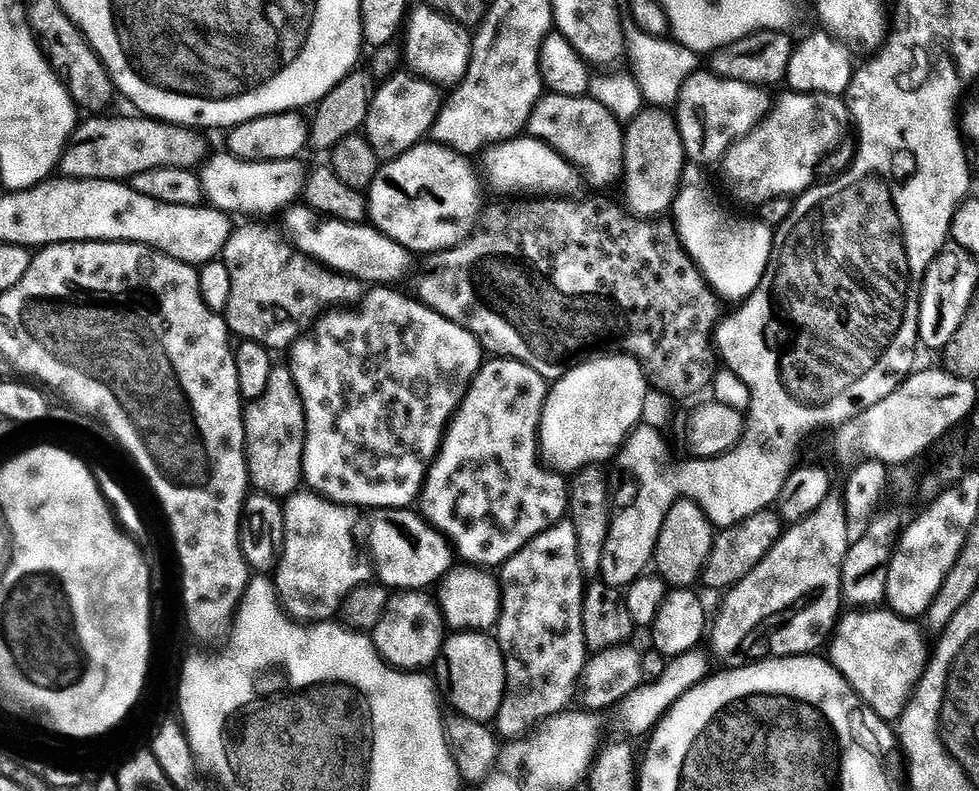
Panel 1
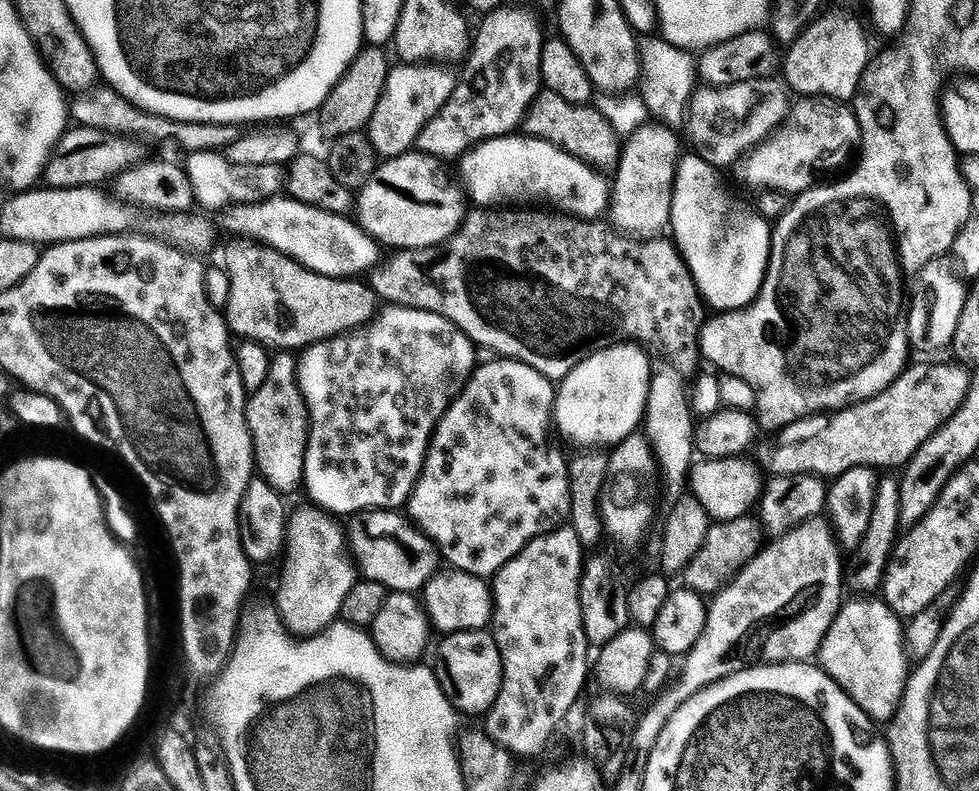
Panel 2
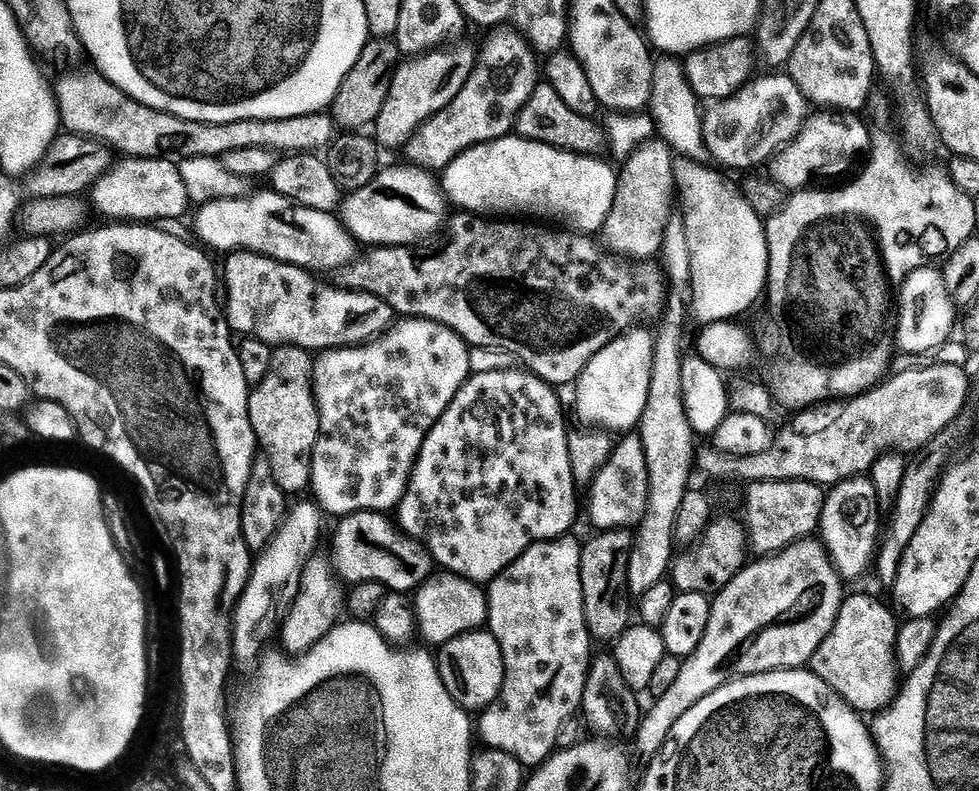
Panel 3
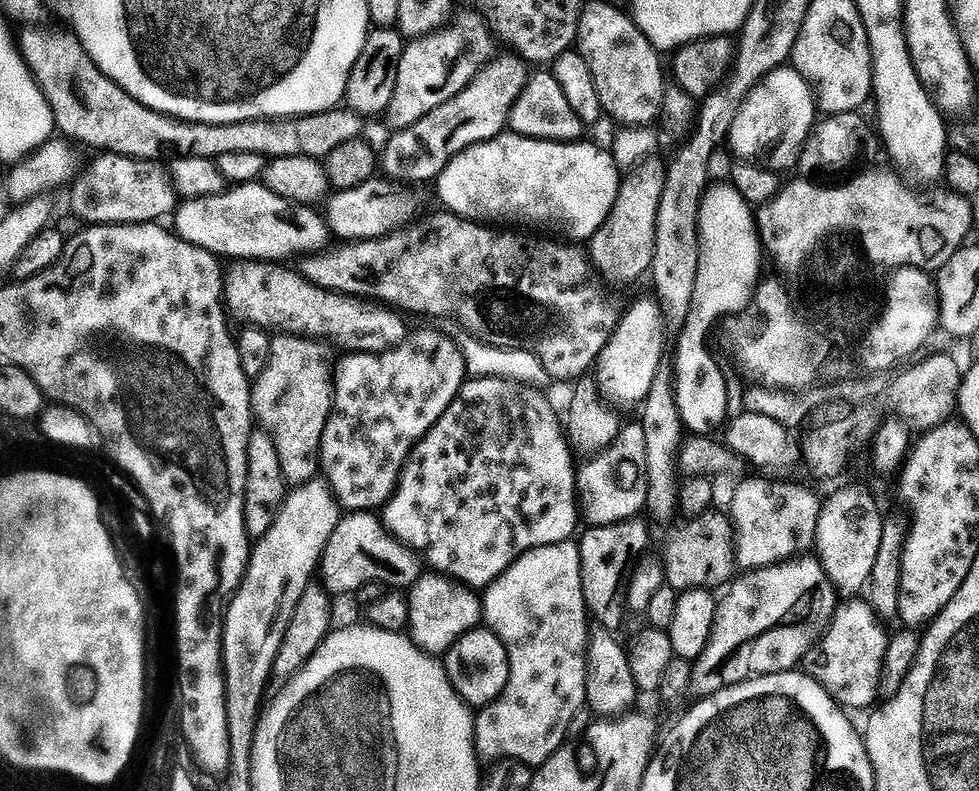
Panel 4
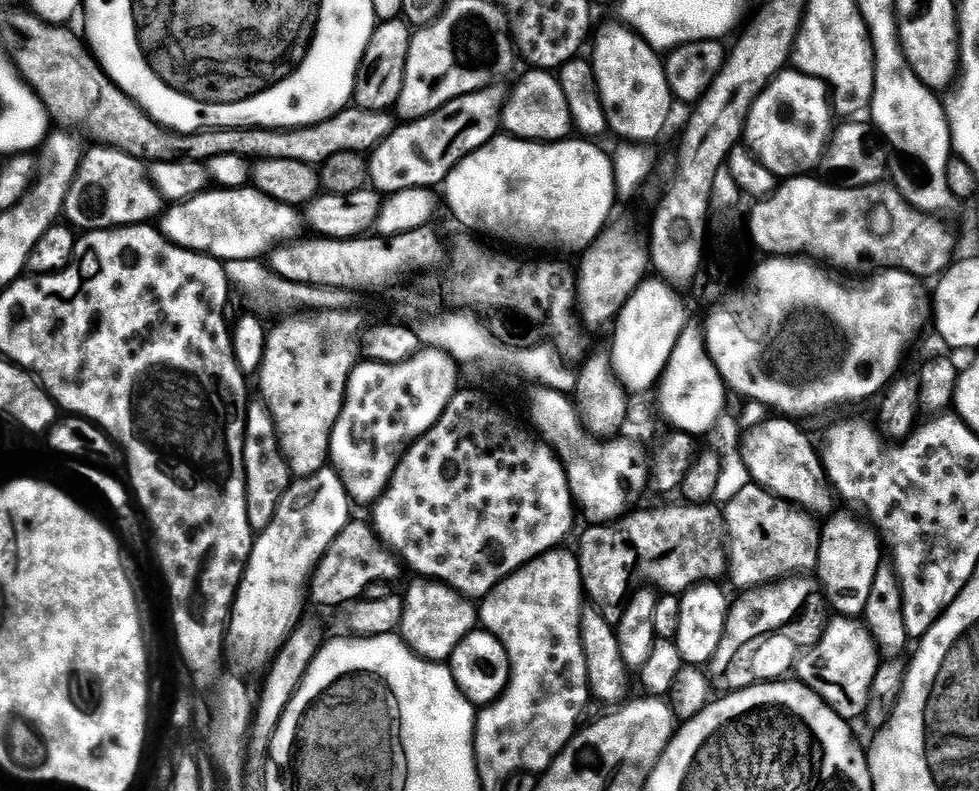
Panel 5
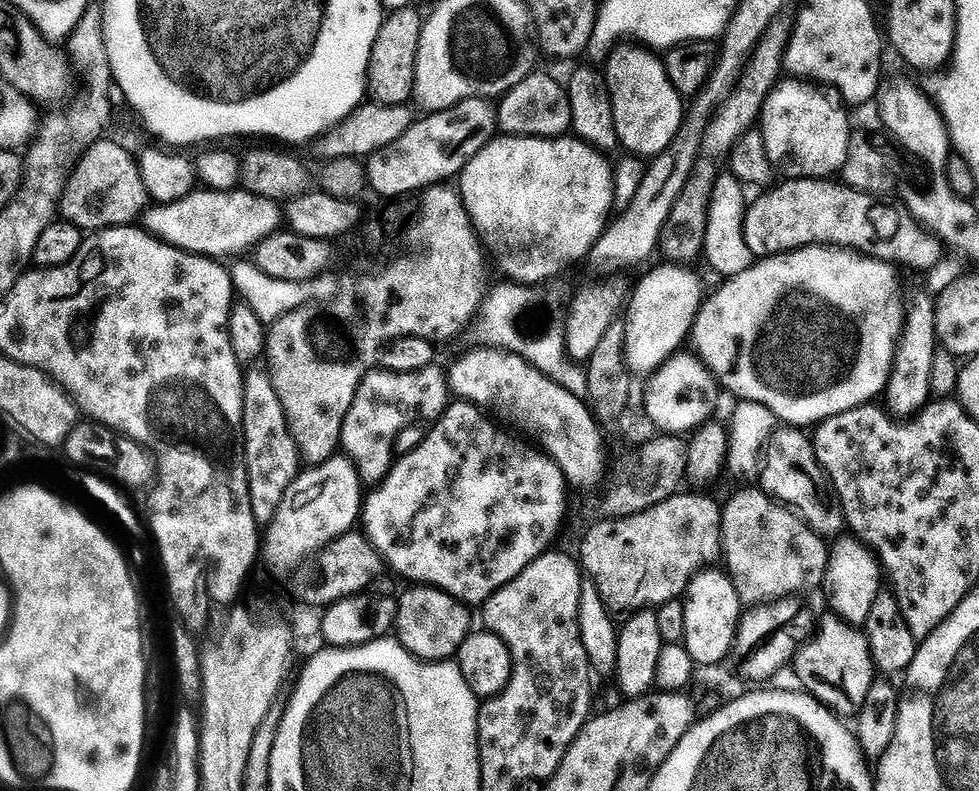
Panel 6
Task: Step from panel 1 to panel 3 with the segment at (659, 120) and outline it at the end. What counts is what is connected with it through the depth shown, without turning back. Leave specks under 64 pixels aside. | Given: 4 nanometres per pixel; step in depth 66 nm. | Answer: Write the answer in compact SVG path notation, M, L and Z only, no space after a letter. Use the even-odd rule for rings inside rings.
M660 138L646 141L631 157L623 161L616 181L614 206L610 210L608 220L602 229L604 240L612 236L612 243L607 247L613 253L619 254L621 257L633 257L637 261L644 262L649 259L647 256L654 255L656 251L659 253L665 247L664 231L667 230L668 219L672 216L672 196L674 198L677 195L676 161L677 157L674 155L671 145L665 144Z

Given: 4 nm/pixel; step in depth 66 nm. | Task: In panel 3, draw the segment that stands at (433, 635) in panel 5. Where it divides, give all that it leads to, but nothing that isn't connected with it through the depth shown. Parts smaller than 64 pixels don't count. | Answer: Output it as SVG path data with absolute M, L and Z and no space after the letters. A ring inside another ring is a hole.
M441 571L433 575L426 583L419 585L414 596L414 611L419 631L430 643L443 646L456 636L464 636L468 632L483 629L488 623L488 597L479 583L468 580L464 576L455 576L452 572Z

